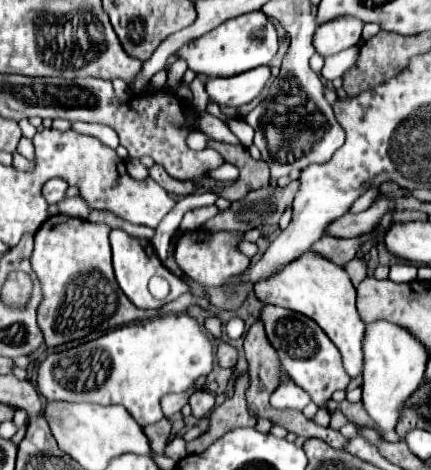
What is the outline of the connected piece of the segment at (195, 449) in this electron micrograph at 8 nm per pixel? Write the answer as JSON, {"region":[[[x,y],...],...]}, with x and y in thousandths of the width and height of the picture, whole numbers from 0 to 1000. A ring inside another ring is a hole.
{"region":[[[555,796],[545,809],[545,838],[527,847],[513,864],[499,864],[494,877],[485,881],[485,915],[462,932],[434,940],[439,966],[476,962],[503,932],[513,932],[536,911],[550,911],[550,906],[587,906],[601,919],[624,919],[624,911],[633,906],[629,894],[578,885],[573,851],[568,851],[573,826],[578,826],[578,796]]]}

